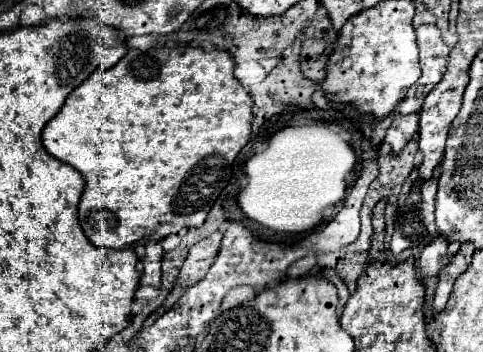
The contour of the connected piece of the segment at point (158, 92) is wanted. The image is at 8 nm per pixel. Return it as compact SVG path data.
M154 46L150 50L128 50L126 56L116 66L98 70L88 80L84 80L66 98L60 112L44 126L42 142L48 154L76 168L86 180L86 186L78 204L78 220L86 238L90 238L92 244L96 244L98 248L122 248L122 246L134 246L134 244L160 242L162 238L170 234L180 234L186 228L204 224L210 208L214 206L216 198L220 196L220 192L224 190L224 186L228 184L232 176L232 164L236 154L246 146L250 138L250 122L252 122L252 98L234 78L234 62L226 50L206 52L202 48L192 48L192 46L188 48Z

